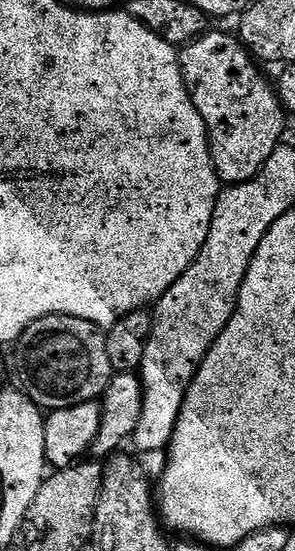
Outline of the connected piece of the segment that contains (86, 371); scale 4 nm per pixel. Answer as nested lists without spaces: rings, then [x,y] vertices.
[[[46,315],[26,327],[18,348],[24,360],[23,384],[28,396],[41,410],[51,411],[95,401],[103,398],[108,390],[114,370],[106,351],[106,333],[101,326],[74,315]]]

